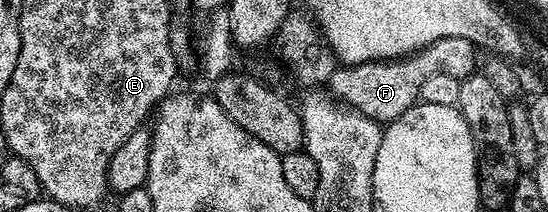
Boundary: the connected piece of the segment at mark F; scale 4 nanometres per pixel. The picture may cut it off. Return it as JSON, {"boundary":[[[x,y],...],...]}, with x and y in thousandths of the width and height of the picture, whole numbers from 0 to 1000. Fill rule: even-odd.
{"boundary":[[[810,175],[752,245],[750,259],[735,259],[732,278],[688,278],[670,297],[619,311],[599,377],[599,429],[608,462],[664,533],[664,552],[679,552],[688,580],[703,590],[765,481],[766,401],[774,401],[779,363],[810,344],[841,382],[867,349],[876,297],[876,259],[872,269],[870,255],[874,259],[874,245],[861,189],[847,175]]]}

